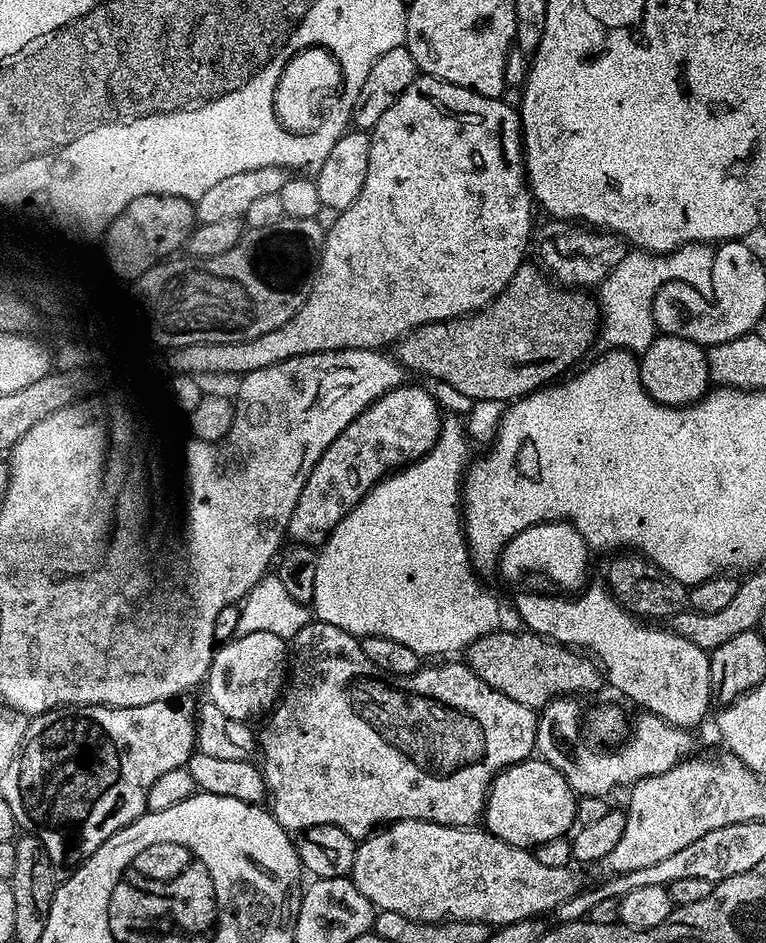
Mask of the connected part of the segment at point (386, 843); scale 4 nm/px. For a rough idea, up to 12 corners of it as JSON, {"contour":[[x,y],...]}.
{"contour":[[398,820],[356,845],[381,912],[489,926],[581,891],[479,827]]}

